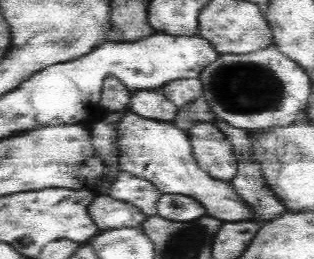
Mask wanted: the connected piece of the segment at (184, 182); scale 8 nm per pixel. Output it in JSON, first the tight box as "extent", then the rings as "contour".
{"extent":[119,109,263,222],"contour":[[[127,109],[119,123],[119,136],[120,168],[124,173],[150,182],[161,194],[184,195],[196,199],[208,210],[208,216],[221,222],[252,222],[263,218],[232,188],[230,182],[215,179],[200,168],[194,158],[189,135],[178,127],[146,119]]]}

